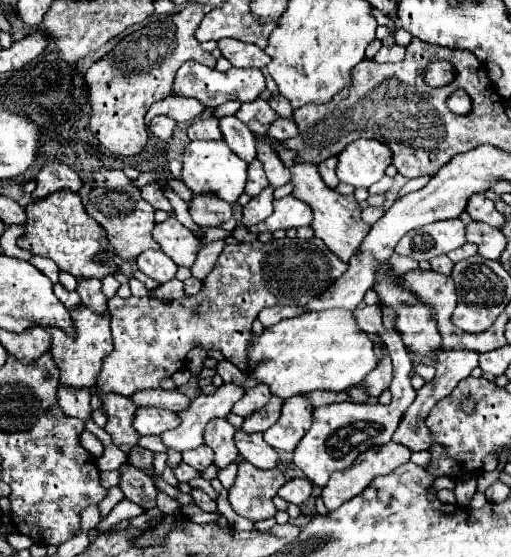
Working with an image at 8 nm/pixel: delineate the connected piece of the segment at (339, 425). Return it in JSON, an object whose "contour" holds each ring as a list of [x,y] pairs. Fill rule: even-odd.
{"contour":[[[364,306],[364,308],[356,308],[354,310],[354,318],[356,324],[370,334],[380,334],[384,344],[386,344],[386,352],[392,358],[394,364],[394,378],[390,384],[390,392],[392,392],[392,402],[390,406],[382,406],[382,404],[354,404],[354,402],[334,402],[328,406],[320,406],[314,408],[314,416],[312,416],[312,428],[306,432],[306,436],[298,442],[296,450],[294,450],[294,464],[306,474],[306,478],[310,478],[316,486],[324,486],[330,478],[332,472],[336,470],[344,470],[348,468],[356,456],[360,456],[362,452],[366,452],[372,446],[382,446],[388,444],[394,430],[398,428],[398,422],[404,414],[404,410],[414,402],[416,398],[416,390],[412,388],[410,382],[410,372],[412,372],[412,362],[406,354],[404,342],[398,336],[396,330],[386,330],[382,326],[382,312],[380,306]]]}

